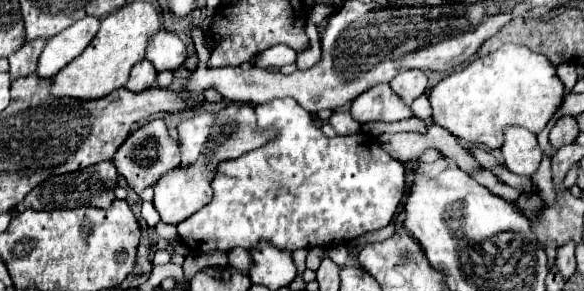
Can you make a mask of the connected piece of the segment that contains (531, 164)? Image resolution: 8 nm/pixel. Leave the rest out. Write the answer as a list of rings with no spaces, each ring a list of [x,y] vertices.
[[[506,127],[504,143],[500,147],[506,167],[516,173],[530,177],[542,159],[542,149],[538,147],[536,135],[522,127]]]

